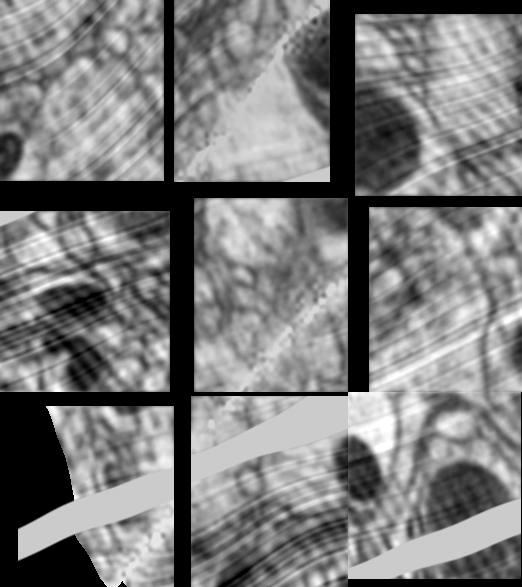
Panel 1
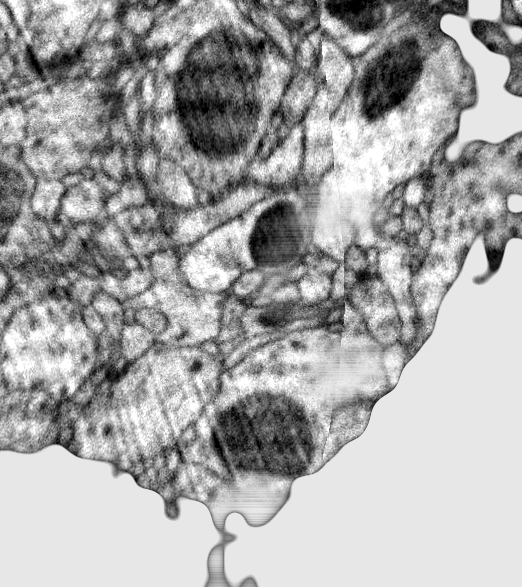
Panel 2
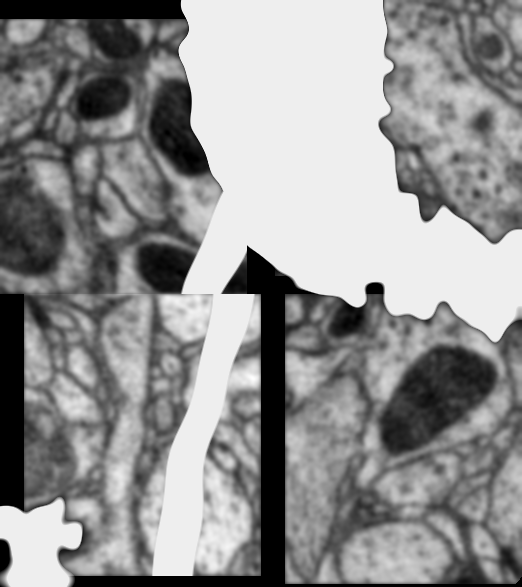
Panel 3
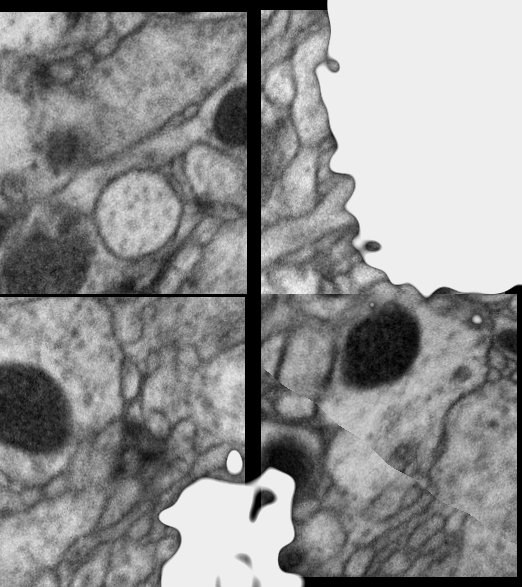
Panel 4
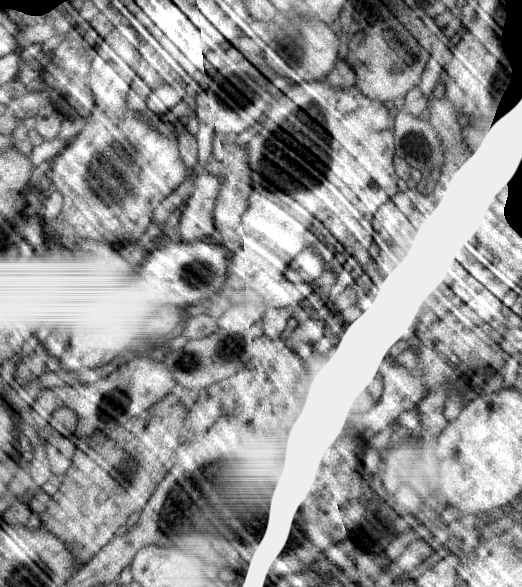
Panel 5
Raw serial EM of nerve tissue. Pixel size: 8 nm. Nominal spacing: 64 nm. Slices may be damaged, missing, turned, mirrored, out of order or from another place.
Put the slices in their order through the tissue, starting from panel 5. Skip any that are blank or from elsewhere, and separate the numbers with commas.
5, 4, 3, 2, 1

